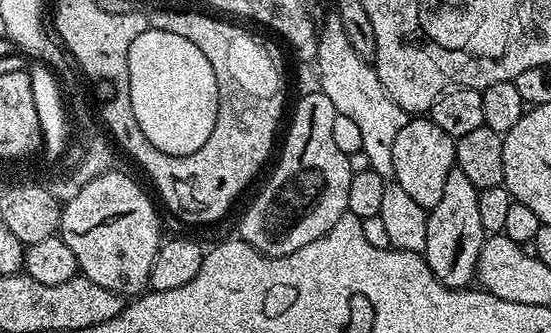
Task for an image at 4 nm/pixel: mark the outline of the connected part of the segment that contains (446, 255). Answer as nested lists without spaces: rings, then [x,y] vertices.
[[[455,167],[448,173],[439,204],[427,214],[428,234],[424,258],[433,275],[446,287],[467,288],[477,274],[480,249],[486,236],[481,224],[479,190]]]

